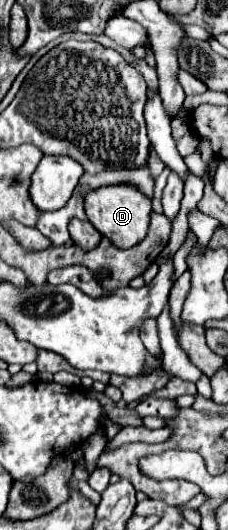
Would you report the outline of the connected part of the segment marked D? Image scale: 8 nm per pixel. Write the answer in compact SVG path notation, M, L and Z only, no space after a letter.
M108 185L108 187L100 187L92 193L88 193L88 197L84 199L84 211L86 211L88 221L96 227L96 231L100 231L104 237L108 237L116 247L130 249L146 237L152 205L150 205L150 199L144 197L134 187Z

